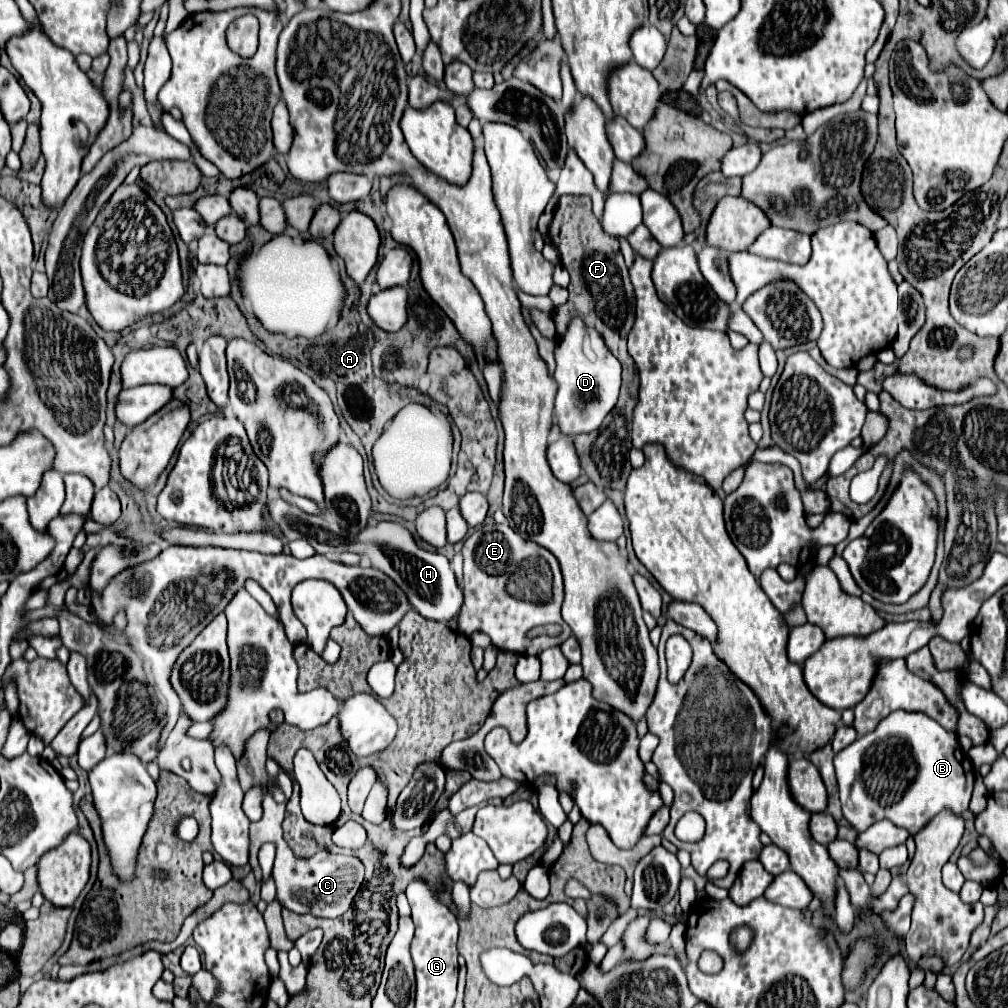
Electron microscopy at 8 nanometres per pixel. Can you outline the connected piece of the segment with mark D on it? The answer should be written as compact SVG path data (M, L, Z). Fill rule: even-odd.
M572 318L562 336L554 336L554 358L558 382L558 394L554 402L556 424L562 434L576 436L582 432L594 432L604 422L606 414L616 406L622 386L622 364L602 342L602 334L586 326L580 318Z

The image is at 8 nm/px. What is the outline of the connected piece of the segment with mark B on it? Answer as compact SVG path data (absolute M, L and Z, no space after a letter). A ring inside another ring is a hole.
M892 712L878 724L874 732L860 736L850 746L846 746L846 750L840 750L834 756L834 768L844 818L858 832L864 832L874 822L886 818L896 826L916 834L922 830L922 826L926 826L926 822L930 822L930 818L934 818L934 814L940 814L942 810L954 810L954 814L966 812L974 784L974 766L962 752L958 738L944 730L936 720L930 720L930 716L920 712Z

